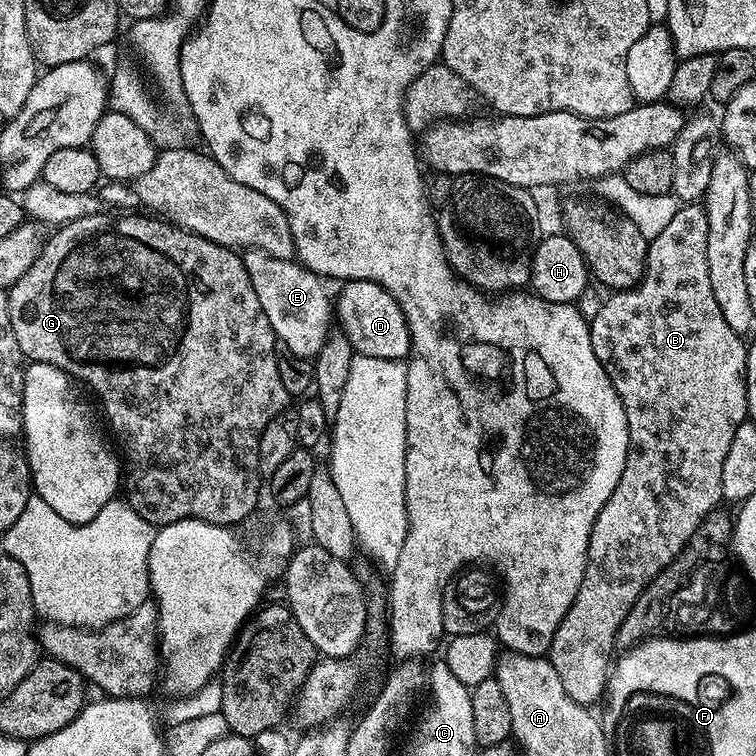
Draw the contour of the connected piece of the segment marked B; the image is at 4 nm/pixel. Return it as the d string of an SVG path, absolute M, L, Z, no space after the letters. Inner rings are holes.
M688 202L688 203L685 203L685 204L684 204L684 205L683 205L683 206L680 206L680 207L677 207L677 210L676 210L676 213L675 213L675 214L674 214L674 218L670 218L670 223L668 223L668 225L666 225L666 226L665 226L665 228L663 228L663 230L662 230L662 234L658 234L658 235L657 235L657 236L656 236L656 237L655 237L655 238L654 238L654 239L652 239L652 240L649 240L649 242L648 242L648 253L647 253L647 254L646 254L646 266L645 266L645 267L644 267L644 276L643 276L643 277L642 277L642 279L641 279L641 280L640 280L640 281L639 281L639 282L638 282L638 283L636 283L636 285L634 285L634 287L633 287L633 288L625 288L625 289L623 289L623 290L616 290L616 291L613 291L613 292L612 292L612 293L611 293L611 295L609 295L609 296L612 296L612 297L610 297L610 298L609 298L609 300L608 300L608 297L607 297L607 299L605 299L605 300L604 300L604 301L603 301L603 303L601 303L601 306L600 306L600 309L599 309L599 310L598 310L598 314L594 314L594 318L593 318L593 319L592 319L592 321L590 321L590 323L589 323L589 325L588 325L588 329L589 329L589 330L590 330L590 342L591 342L591 343L592 343L592 345L593 345L593 346L594 346L594 354L598 354L598 362L602 362L602 370L606 370L606 374L607 374L607 375L608 375L608 377L609 377L609 378L610 378L610 382L611 382L611 383L612 383L612 385L613 385L613 386L614 386L614 390L615 390L615 391L616 391L616 393L617 393L617 394L618 394L618 398L619 398L619 399L620 399L620 401L621 401L621 402L622 402L622 410L626 410L626 426L627 426L627 427L628 427L628 453L627 453L627 454L626 454L626 466L625 466L625 467L624 467L624 469L623 469L623 470L622 470L622 478L618 478L618 486L614 486L614 494L610 494L610 498L609 498L609 499L608 499L608 501L607 501L607 502L606 502L606 506L602 506L602 510L601 510L601 511L600 511L600 513L599 513L599 514L598 514L598 518L597 518L597 519L596 519L596 521L595 521L595 522L594 522L594 526L593 526L593 527L592 527L592 529L591 529L591 530L590 530L590 542L589 542L589 543L588 543L588 561L587 561L587 562L586 562L586 570L585 570L585 571L584 571L584 577L583 577L583 578L582 578L582 586L578 586L578 594L577 594L577 595L576 595L576 597L575 597L575 598L574 598L574 602L573 602L573 603L572 603L572 605L571 605L571 606L570 606L570 610L566 610L566 618L562 618L562 622L561 622L561 623L560 623L560 625L559 625L559 626L558 626L558 630L554 630L554 638L553 638L553 639L552 639L552 641L551 641L551 642L550 642L550 650L549 650L549 651L548 651L548 655L547 655L547 657L546 657L546 659L547 659L547 660L548 660L548 661L550 661L550 662L551 662L551 663L552 663L552 665L553 665L553 666L554 666L554 670L558 670L558 678L562 678L562 686L566 686L566 694L570 694L570 698L574 698L574 702L578 702L578 703L579 703L579 704L583 704L583 705L585 705L585 706L592 706L592 705L595 705L595 703L594 703L594 702L595 702L595 700L596 700L596 699L598 699L598 698L599 698L599 696L600 696L600 695L602 695L602 694L603 694L603 692L604 692L604 688L605 688L605 692L606 692L606 685L607 685L607 684L608 684L608 683L609 683L609 680L610 680L610 660L609 660L609 664L608 664L608 655L610 655L610 654L611 654L611 652L612 652L612 648L613 648L613 649L614 649L614 645L615 645L615 644L616 644L616 635L617 635L617 634L618 634L618 630L619 630L619 629L620 629L620 627L621 627L621 626L622 626L622 622L623 622L623 621L624 621L624 619L625 619L625 618L626 618L626 614L627 614L627 613L628 613L628 611L630 611L630 609L631 609L631 608L632 608L632 607L633 607L633 606L634 606L634 602L635 602L635 601L636 601L636 599L637 599L637 598L638 598L638 594L642 594L642 590L643 590L643 589L644 589L644 588L645 588L645 586L647 586L647 584L648 584L648 583L649 583L649 582L650 582L650 581L651 581L651 580L653 580L653 579L654 579L654 578L655 578L655 576L656 576L656 575L658 575L658 574L659 574L659 572L660 572L660 571L662 571L662 569L664 569L664 568L665 568L665 567L666 567L666 566L670 566L670 562L674 562L674 558L678 558L678 557L679 557L679 556L680 556L680 552L681 552L681 551L682 551L682 549L683 549L683 548L684 548L684 547L685 547L685 546L686 546L686 545L687 545L687 544L688 544L688 543L690 543L690 542L691 542L691 541L692 541L692 537L693 537L693 536L695 536L695 534L696 534L696 531L697 531L697 530L698 530L698 526L702 526L702 522L703 522L703 521L704 521L704 520L705 520L705 519L706 519L706 518L707 518L707 517L708 517L708 516L709 516L709 515L710 515L710 514L711 514L711 513L712 513L712 512L714 512L714 511L717 511L717 508L718 508L718 505L719 505L719 504L716 504L716 503L718 503L718 502L719 502L719 503L721 503L721 500L722 500L722 465L723 465L723 464L725 464L725 463L726 463L726 454L727 454L727 453L728 453L728 451L730 451L730 442L731 442L731 441L732 441L732 440L733 440L733 439L734 439L734 430L738 430L738 426L742 426L742 425L743 425L743 424L744 424L744 423L745 423L745 422L746 422L746 421L747 421L747 420L748 420L748 407L747 407L747 406L746 406L746 358L747 358L747 357L748 357L748 344L747 344L747 343L746 343L746 340L745 340L745 337L742 337L742 336L739 336L739 335L738 335L738 333L737 333L737 332L735 332L735 331L734 331L734 330L730 330L730 325L728 325L728 323L726 323L726 318L722 318L722 310L718 310L718 301L716 301L716 300L715 300L715 299L714 299L714 290L713 290L713 288L712 288L712 287L710 287L710 269L708 269L708 267L707 267L707 266L706 266L706 238L707 238L707 237L708 237L708 219L707 219L707 218L706 218L706 214L705 214L705 213L704 213L704 206L703 206L703 203L700 203L700 202Z

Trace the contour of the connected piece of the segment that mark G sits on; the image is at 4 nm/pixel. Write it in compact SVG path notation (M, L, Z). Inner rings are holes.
M97 214L95 216L87 216L86 218L78 218L69 224L61 224L55 229L56 232L47 237L44 241L44 249L38 254L38 258L34 262L34 266L30 266L30 270L26 270L26 274L22 274L22 278L18 278L18 282L14 282L11 288L7 289L8 293L8 309L10 310L10 326L14 330L14 338L18 338L18 346L22 350L25 361L33 364L49 364L50 366L58 366L58 370L62 370L73 381L85 384L86 387L92 388L94 395L100 399L100 408L104 411L104 416L108 419L108 424L112 427L112 432L118 439L124 443L124 456L122 452L122 496L128 505L138 513L142 518L146 518L146 522L150 522L153 526L163 526L165 524L173 524L179 520L205 520L211 524L222 524L225 526L237 526L256 508L256 503L260 500L260 483L262 477L260 475L260 467L258 466L258 442L262 438L262 430L266 430L266 426L274 419L275 416L285 415L284 407L290 403L290 397L286 386L282 386L282 377L278 374L278 362L276 361L276 349L278 347L278 339L274 330L270 326L270 321L266 318L266 313L262 310L262 305L258 302L258 296L254 292L254 285L250 282L246 266L244 265L244 257L235 248L228 248L226 245L218 245L207 240L205 236L198 233L188 232L187 229L177 227L173 223L167 222L162 218L155 218L153 215L136 216L140 214L120 214L124 216L104 216L105 214Z

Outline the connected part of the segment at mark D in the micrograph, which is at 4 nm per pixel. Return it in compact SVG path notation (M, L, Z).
M350 280L341 288L344 289L334 296L334 320L339 331L346 334L353 353L370 358L407 361L412 339L402 306L398 306L398 302L394 302L382 286L369 280Z

